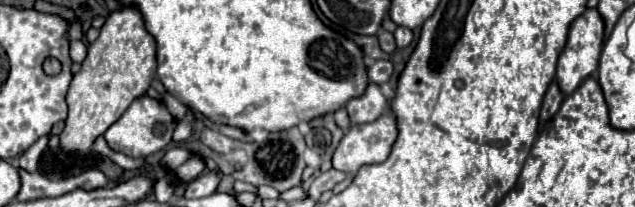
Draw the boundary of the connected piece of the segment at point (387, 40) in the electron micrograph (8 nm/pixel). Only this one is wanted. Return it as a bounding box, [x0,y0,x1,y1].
[377,29,395,53]

